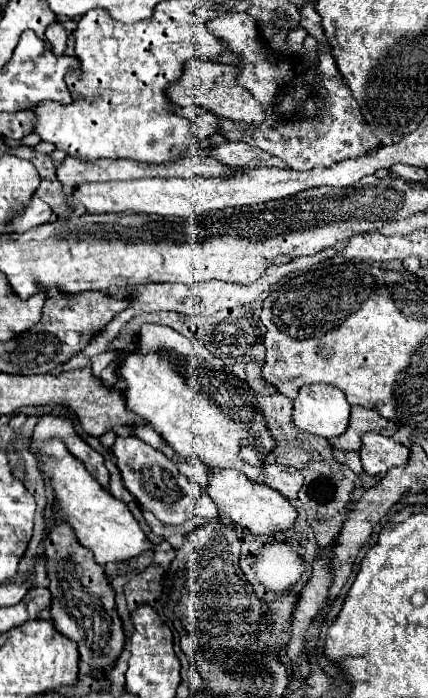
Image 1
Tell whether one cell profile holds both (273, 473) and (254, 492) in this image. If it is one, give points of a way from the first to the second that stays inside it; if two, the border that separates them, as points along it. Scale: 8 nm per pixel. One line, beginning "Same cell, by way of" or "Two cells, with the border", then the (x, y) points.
Two cells, with the border (260, 481), (264, 482), (268, 487), (272, 487), (272, 489), (275, 489), (279, 494), (284, 495), (286, 499), (289, 499), (291, 502), (296, 503)

